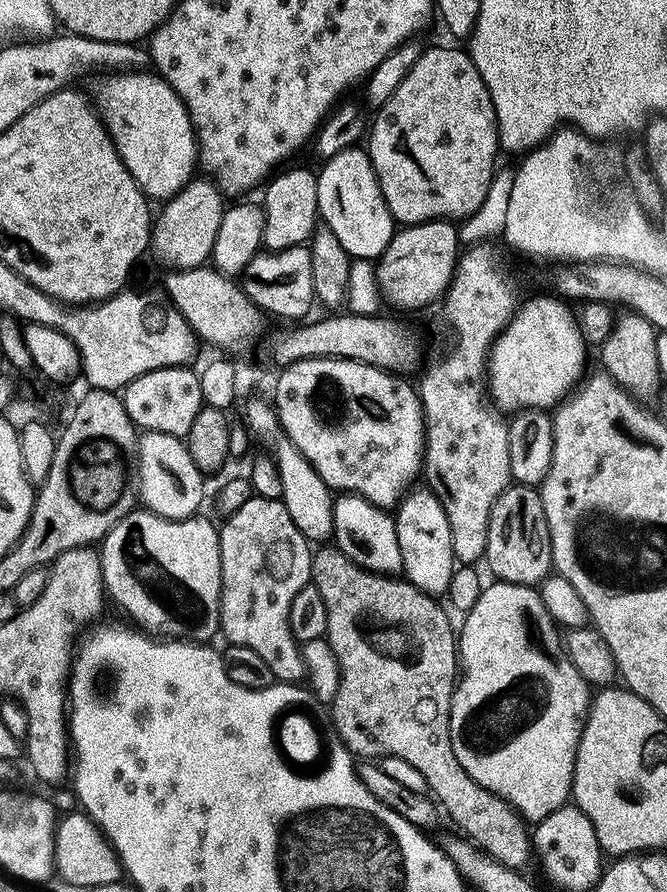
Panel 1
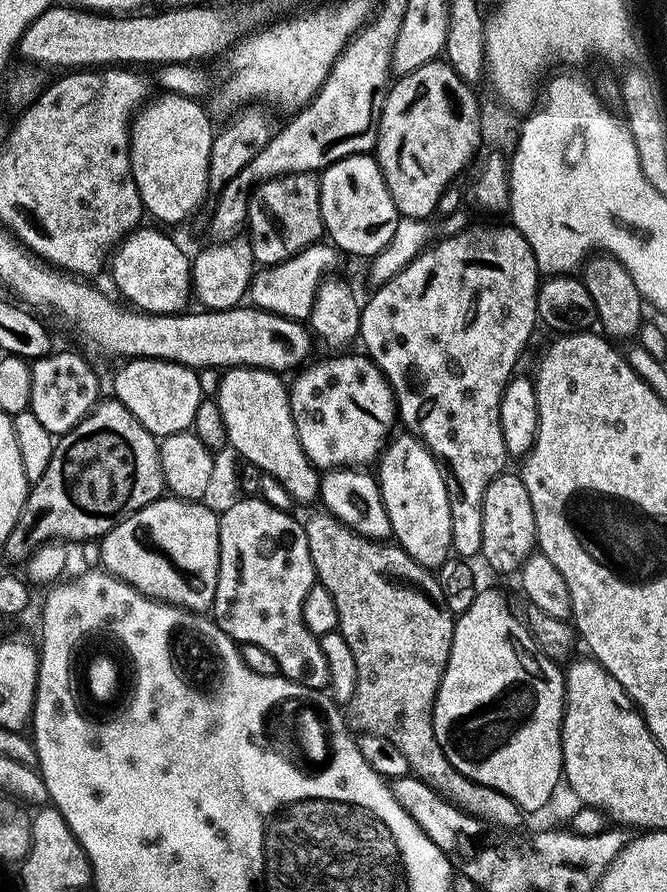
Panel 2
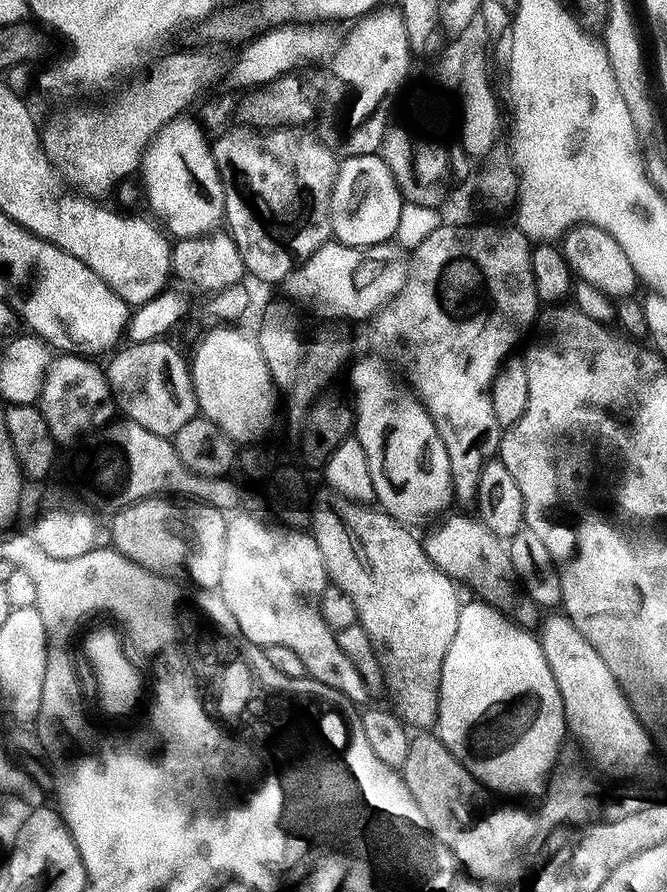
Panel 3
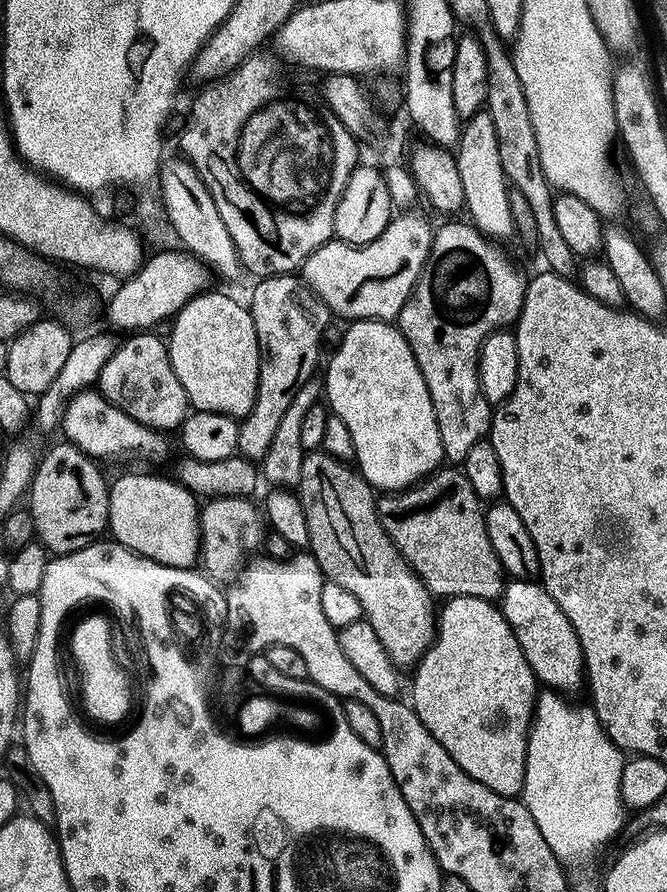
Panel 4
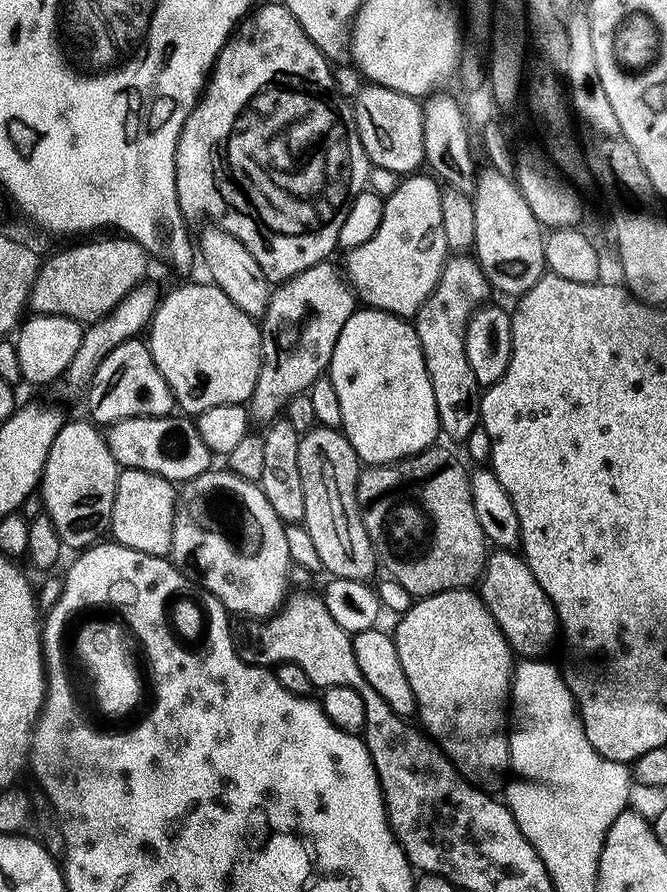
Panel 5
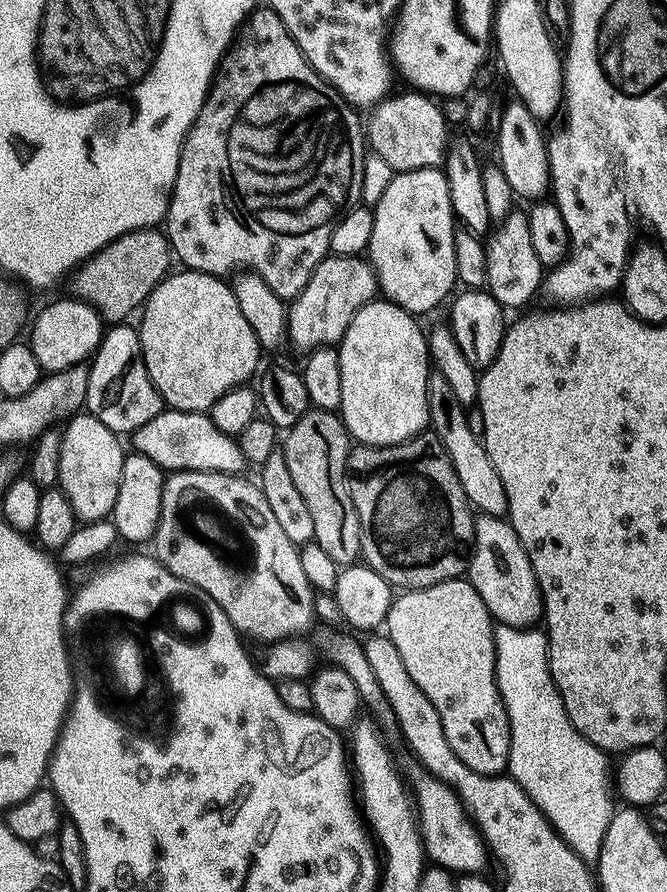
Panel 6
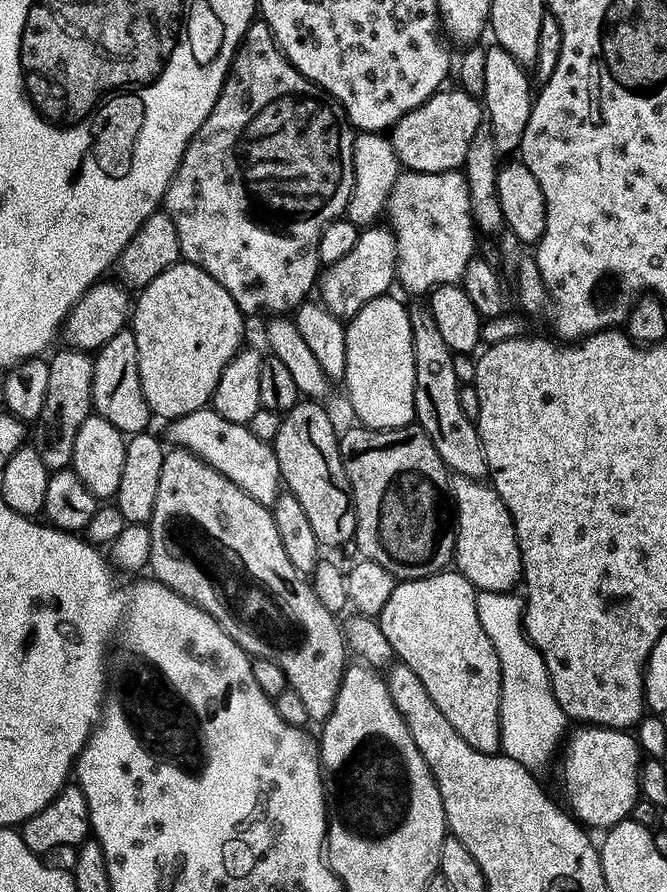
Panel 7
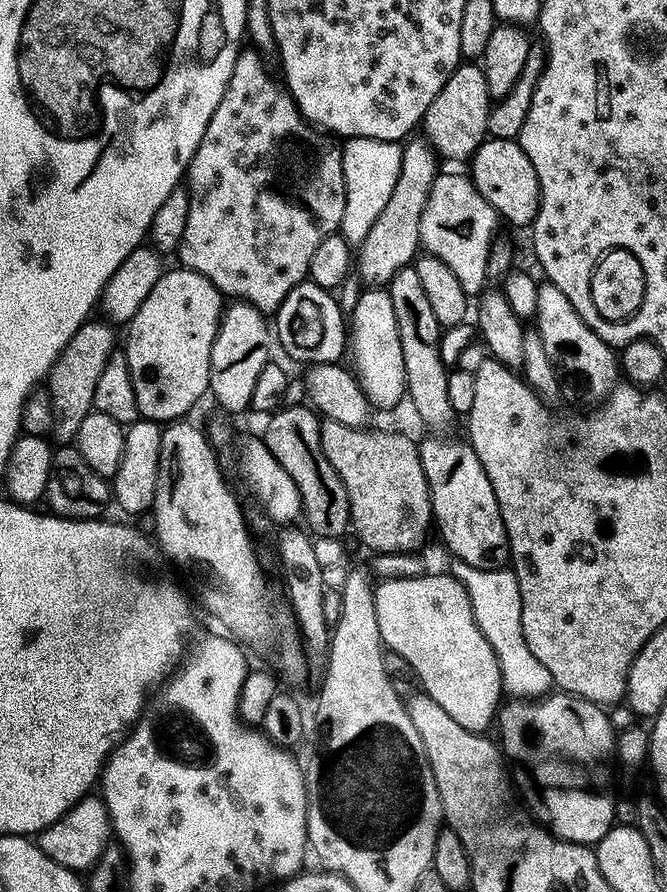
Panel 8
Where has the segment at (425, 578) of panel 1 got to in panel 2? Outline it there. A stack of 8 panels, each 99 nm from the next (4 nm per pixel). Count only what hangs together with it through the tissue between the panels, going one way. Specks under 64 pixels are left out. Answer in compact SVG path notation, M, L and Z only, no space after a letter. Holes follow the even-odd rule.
M415 434L393 435L385 443L374 468L374 475L380 481L382 502L391 524L391 535L400 548L406 550L416 562L429 570L439 568L450 556L452 535L450 534L450 504L448 502L448 484L436 459Z

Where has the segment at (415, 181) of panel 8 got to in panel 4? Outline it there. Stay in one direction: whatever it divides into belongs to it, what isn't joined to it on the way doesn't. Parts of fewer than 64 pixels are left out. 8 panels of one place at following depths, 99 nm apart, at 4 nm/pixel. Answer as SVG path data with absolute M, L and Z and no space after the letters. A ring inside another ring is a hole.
M299 275L265 276L255 283L250 311L260 339L260 373L254 406L239 421L236 450L248 460L260 462L270 450L270 442L274 442L282 417L290 410L290 402L294 402L294 394L317 375L320 343L324 340L330 313Z

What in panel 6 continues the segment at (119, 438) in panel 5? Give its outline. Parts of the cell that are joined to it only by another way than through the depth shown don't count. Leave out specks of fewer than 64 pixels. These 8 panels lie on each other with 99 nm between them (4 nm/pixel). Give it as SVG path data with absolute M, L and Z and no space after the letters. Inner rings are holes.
M177 408L162 410L146 426L134 434L135 451L141 452L150 462L163 468L165 473L174 472L224 472L227 476L243 473L246 461L240 449L239 439L228 436L214 426L208 412L183 412Z

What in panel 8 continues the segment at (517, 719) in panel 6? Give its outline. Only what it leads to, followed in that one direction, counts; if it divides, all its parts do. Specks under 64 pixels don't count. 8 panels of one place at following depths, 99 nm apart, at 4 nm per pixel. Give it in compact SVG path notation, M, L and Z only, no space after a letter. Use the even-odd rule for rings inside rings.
M458 559L451 561L451 575L464 583L466 594L470 598L470 606L474 610L474 618L486 636L486 642L494 650L498 660L504 692L509 697L522 700L543 698L553 691L550 670L530 654L530 646L526 646L526 638L522 634L522 594L518 590L518 578L511 567L498 570L478 570Z

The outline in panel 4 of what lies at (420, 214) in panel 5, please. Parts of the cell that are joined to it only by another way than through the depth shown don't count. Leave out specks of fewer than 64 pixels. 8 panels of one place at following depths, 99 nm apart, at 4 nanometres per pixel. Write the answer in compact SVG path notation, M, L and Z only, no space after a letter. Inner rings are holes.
M402 212L395 215L392 220L389 221L386 230L384 230L378 238L371 240L369 244L345 244L343 240L333 238L327 240L322 246L318 246L318 250L314 250L314 254L310 254L310 258L306 258L302 269L302 279L304 283L311 288L313 294L326 305L329 313L331 313L333 317L345 316L345 321L348 322L355 322L357 320L387 320L390 322L399 317L402 306L405 305L406 301L412 295L413 289L416 288L416 284L420 280L421 272L428 260L429 250L432 249L432 237L434 235L433 225L430 226L424 217L414 213L415 212Z

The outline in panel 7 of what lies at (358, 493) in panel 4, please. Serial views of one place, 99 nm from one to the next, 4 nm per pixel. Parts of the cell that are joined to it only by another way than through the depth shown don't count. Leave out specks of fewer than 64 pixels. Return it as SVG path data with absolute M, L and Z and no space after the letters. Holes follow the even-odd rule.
M311 398L301 399L289 412L283 413L284 421L278 429L278 438L271 441L271 445L278 458L283 487L301 504L319 543L326 546L326 544L344 544L347 540L349 543L355 537L356 507L352 504L352 493L340 457L340 436L332 425L331 414L323 408L324 406L323 403Z

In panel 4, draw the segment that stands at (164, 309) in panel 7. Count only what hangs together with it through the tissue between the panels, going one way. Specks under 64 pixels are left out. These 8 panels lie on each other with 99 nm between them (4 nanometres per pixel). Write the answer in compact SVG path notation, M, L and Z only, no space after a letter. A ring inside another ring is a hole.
M205 291L193 298L171 321L172 333L166 336L170 366L186 390L188 403L197 412L217 412L243 418L256 401L260 373L260 339L254 330L251 311L220 292Z

